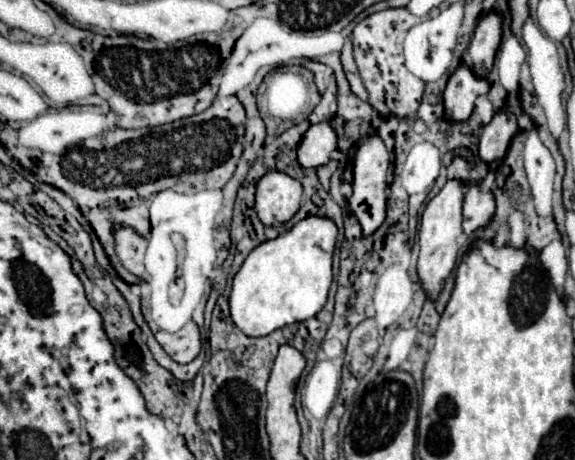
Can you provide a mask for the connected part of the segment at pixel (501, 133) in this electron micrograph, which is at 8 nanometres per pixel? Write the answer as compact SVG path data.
M500 110L498 114L494 114L492 122L488 126L484 126L484 130L480 134L478 156L482 158L482 162L490 164L490 162L502 160L508 150L508 144L516 132L518 132L516 116L508 114L506 110Z

